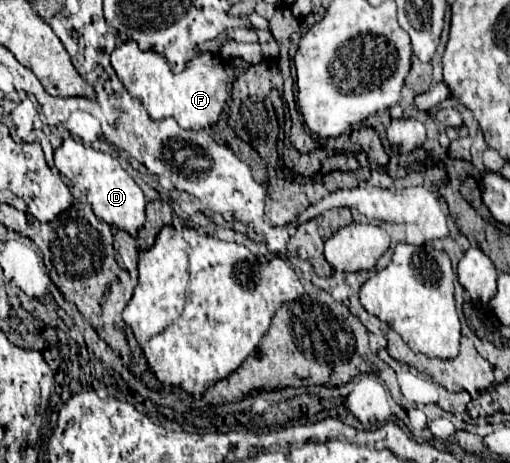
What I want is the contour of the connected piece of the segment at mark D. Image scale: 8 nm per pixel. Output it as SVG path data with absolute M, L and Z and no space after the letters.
M66 136L64 142L54 150L54 162L58 172L66 176L72 182L72 186L80 188L80 192L86 194L88 204L92 206L94 214L100 220L120 230L126 230L132 236L138 234L138 230L144 224L146 196L140 190L140 186L134 182L134 178L126 170L122 170L116 158L112 158L110 154L98 152L94 148L86 148L80 140Z

